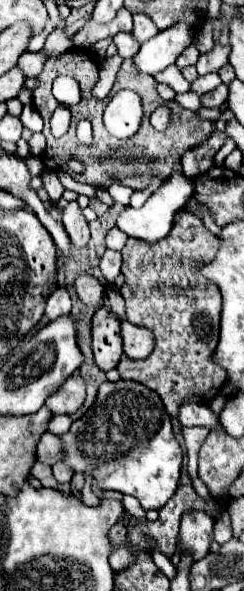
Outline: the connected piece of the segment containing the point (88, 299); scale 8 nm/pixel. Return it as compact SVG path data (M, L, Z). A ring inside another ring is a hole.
M82 271L76 277L74 287L76 287L78 297L84 305L94 305L94 307L106 305L106 287L102 287L88 271Z

